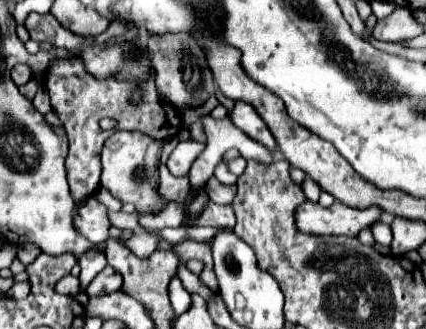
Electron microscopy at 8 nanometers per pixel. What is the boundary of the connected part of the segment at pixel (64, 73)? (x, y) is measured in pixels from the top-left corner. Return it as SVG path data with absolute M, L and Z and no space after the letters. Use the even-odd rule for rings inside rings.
M67 59L53 63L49 69L49 75L45 79L47 93L51 97L51 107L59 121L63 123L67 137L69 137L69 155L65 159L67 167L67 181L71 187L71 197L73 201L85 201L99 189L99 177L101 177L101 149L105 139L111 135L111 131L103 131L99 127L99 121L103 117L111 117L117 121L119 129L147 129L147 135L155 139L165 139L167 135L173 133L173 117L175 109L167 105L155 87L155 81L135 85L135 83L125 83L125 81L95 81L91 75L83 71L83 63L79 59ZM141 89L143 97L139 105L131 105L127 97L131 97L133 91Z

